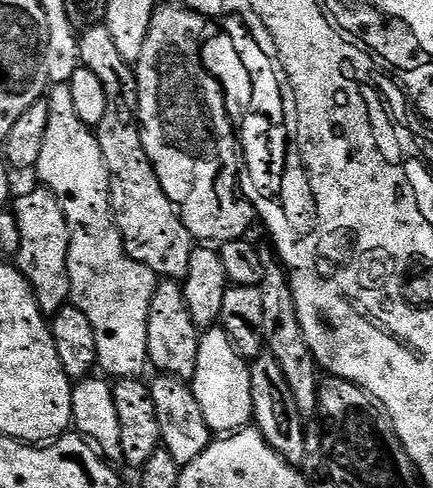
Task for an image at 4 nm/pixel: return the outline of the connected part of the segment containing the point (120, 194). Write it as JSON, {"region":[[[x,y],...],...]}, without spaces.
{"region":[[[103,24],[88,27],[80,35],[77,47],[81,53],[80,65],[91,68],[95,76],[103,84],[103,92],[107,92],[107,113],[103,120],[95,127],[95,133],[99,140],[99,148],[103,152],[103,160],[107,164],[109,173],[109,199],[113,205],[113,219],[121,233],[121,239],[125,242],[125,251],[139,264],[146,266],[151,272],[157,274],[161,280],[184,280],[187,276],[187,268],[191,260],[191,252],[195,249],[195,240],[187,232],[181,215],[172,198],[163,192],[163,184],[157,175],[155,163],[147,156],[141,139],[141,128],[137,120],[137,75],[134,67],[119,56],[119,47],[111,32]]]}

